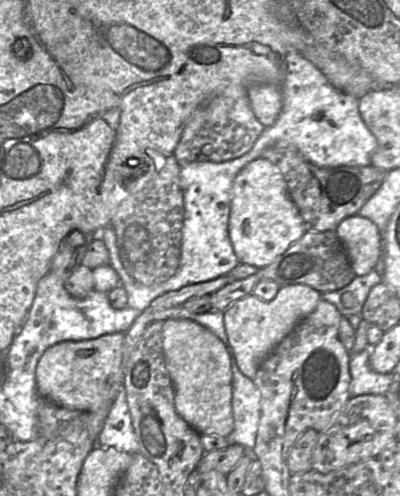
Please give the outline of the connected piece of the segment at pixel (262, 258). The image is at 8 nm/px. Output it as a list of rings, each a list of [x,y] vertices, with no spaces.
[[[260,157],[248,163],[232,187],[228,233],[240,263],[258,269],[268,266],[306,232],[304,220],[291,199],[279,169]]]

